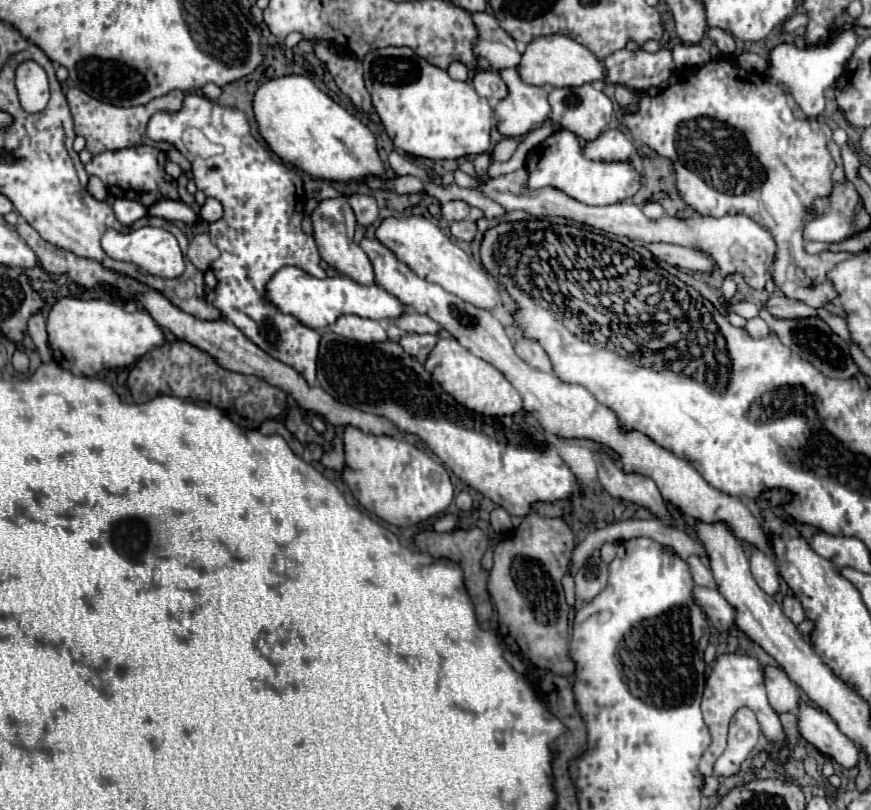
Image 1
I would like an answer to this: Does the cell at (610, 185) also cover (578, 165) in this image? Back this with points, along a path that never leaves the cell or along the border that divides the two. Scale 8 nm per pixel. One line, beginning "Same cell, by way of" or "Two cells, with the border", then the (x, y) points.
Same cell, by way of (594, 177)

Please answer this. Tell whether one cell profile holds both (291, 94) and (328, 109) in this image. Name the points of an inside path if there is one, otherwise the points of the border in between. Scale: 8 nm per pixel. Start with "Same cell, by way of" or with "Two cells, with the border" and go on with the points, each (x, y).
Same cell, by way of (327, 111)

